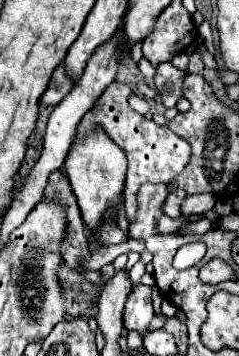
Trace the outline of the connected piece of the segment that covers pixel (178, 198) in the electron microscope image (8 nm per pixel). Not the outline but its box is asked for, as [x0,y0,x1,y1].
[163,190,187,218]

